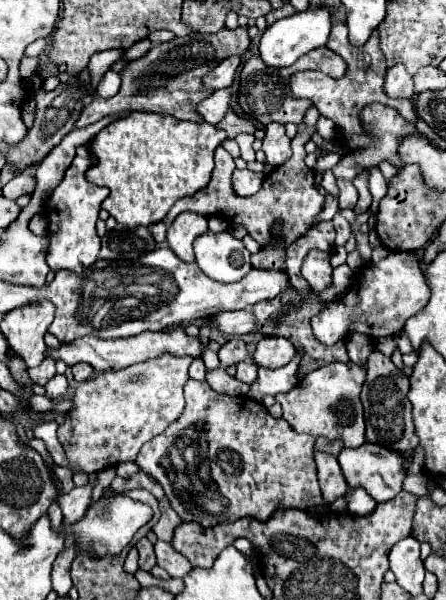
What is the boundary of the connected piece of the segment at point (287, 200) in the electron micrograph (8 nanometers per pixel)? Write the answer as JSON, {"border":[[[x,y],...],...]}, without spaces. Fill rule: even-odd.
{"border":[[[304,125],[304,129],[292,139],[292,157],[286,163],[282,163],[280,167],[276,167],[272,173],[268,173],[262,189],[256,195],[252,195],[250,199],[242,199],[232,193],[230,185],[232,185],[232,174],[236,169],[234,159],[229,153],[226,153],[224,147],[216,147],[216,151],[214,151],[216,167],[212,171],[210,183],[204,189],[200,189],[200,193],[194,193],[192,197],[184,197],[184,199],[176,201],[172,205],[172,209],[168,211],[166,219],[174,221],[174,217],[184,211],[192,211],[192,213],[206,215],[206,217],[208,215],[216,215],[216,217],[224,217],[224,219],[230,217],[232,223],[244,227],[248,231],[248,235],[260,243],[260,247],[268,247],[276,241],[272,227],[276,221],[280,221],[282,229],[278,231],[278,239],[280,239],[280,243],[284,243],[288,247],[290,243],[300,239],[310,229],[312,219],[322,211],[322,205],[324,205],[324,195],[314,185],[314,173],[304,163],[304,157],[306,157],[304,145],[312,139],[314,133],[316,133],[316,127]]]}

